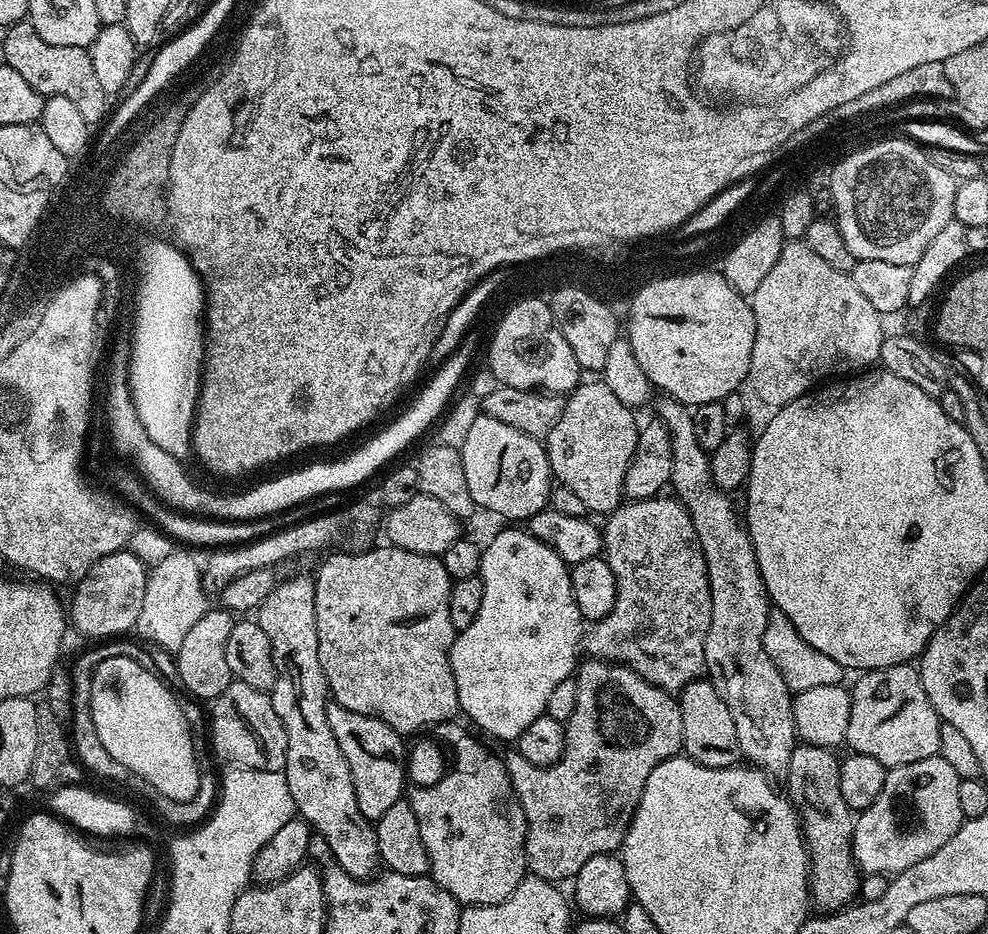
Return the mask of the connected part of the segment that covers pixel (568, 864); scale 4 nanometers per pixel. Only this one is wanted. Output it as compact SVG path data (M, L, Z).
M588 658L588 661L581 663L574 673L574 679L578 686L578 702L574 706L574 714L566 721L564 729L564 753L560 755L560 760L546 766L538 766L530 762L525 756L520 755L519 751L512 750L509 756L506 756L508 765L508 777L514 786L516 796L522 806L522 814L526 814L526 858L528 859L528 872L540 879L553 882L560 880L571 881L590 862L590 858L595 856L606 856L615 853L620 845L624 843L624 835L630 826L632 816L636 813L638 802L642 798L642 790L646 786L646 778L662 762L666 762L671 756L681 755L684 747L682 738L682 714L677 697L671 692L662 690L646 678L642 678L634 670L630 670L625 664L613 664L610 660L601 660L599 658Z

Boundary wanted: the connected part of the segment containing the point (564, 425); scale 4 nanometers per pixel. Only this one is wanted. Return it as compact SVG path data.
M581 382L577 384L573 392L567 393L562 414L558 422L554 422L554 426L548 431L546 447L552 475L559 483L570 486L574 494L578 494L578 498L586 505L589 513L609 514L615 511L625 499L626 470L630 466L636 443L640 437L640 428L638 423L636 424L635 415L637 413L623 405L621 399L603 382L596 382L596 384Z

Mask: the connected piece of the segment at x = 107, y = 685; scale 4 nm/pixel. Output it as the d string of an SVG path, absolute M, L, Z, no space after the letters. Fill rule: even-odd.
M132 656L106 658L92 675L90 690L92 703L92 728L98 730L98 742L106 746L106 751L122 762L125 773L131 774L137 781L149 784L157 797L190 802L200 792L200 764L196 761L197 745L186 722L181 701L151 672L143 668Z

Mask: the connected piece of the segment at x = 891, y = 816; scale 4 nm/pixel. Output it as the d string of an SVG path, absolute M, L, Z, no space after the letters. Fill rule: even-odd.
M940 755L922 758L922 762L910 762L906 766L888 769L886 782L882 782L882 790L870 806L866 806L855 817L852 826L852 853L856 859L856 867L864 874L882 874L891 877L893 874L914 866L914 862L922 862L922 858L930 858L938 846L946 846L950 838L959 830L965 818L962 806L958 803L958 786L960 775Z

